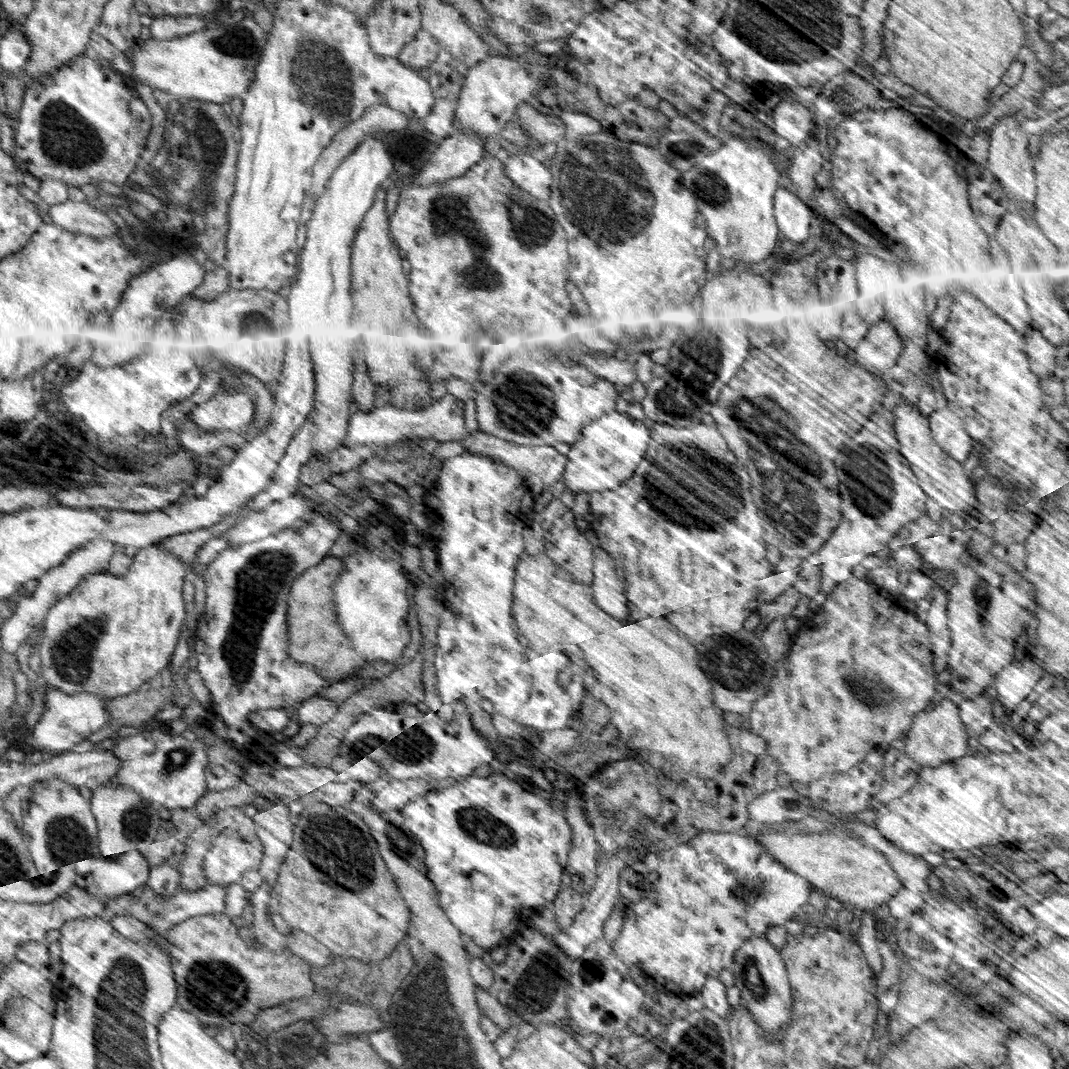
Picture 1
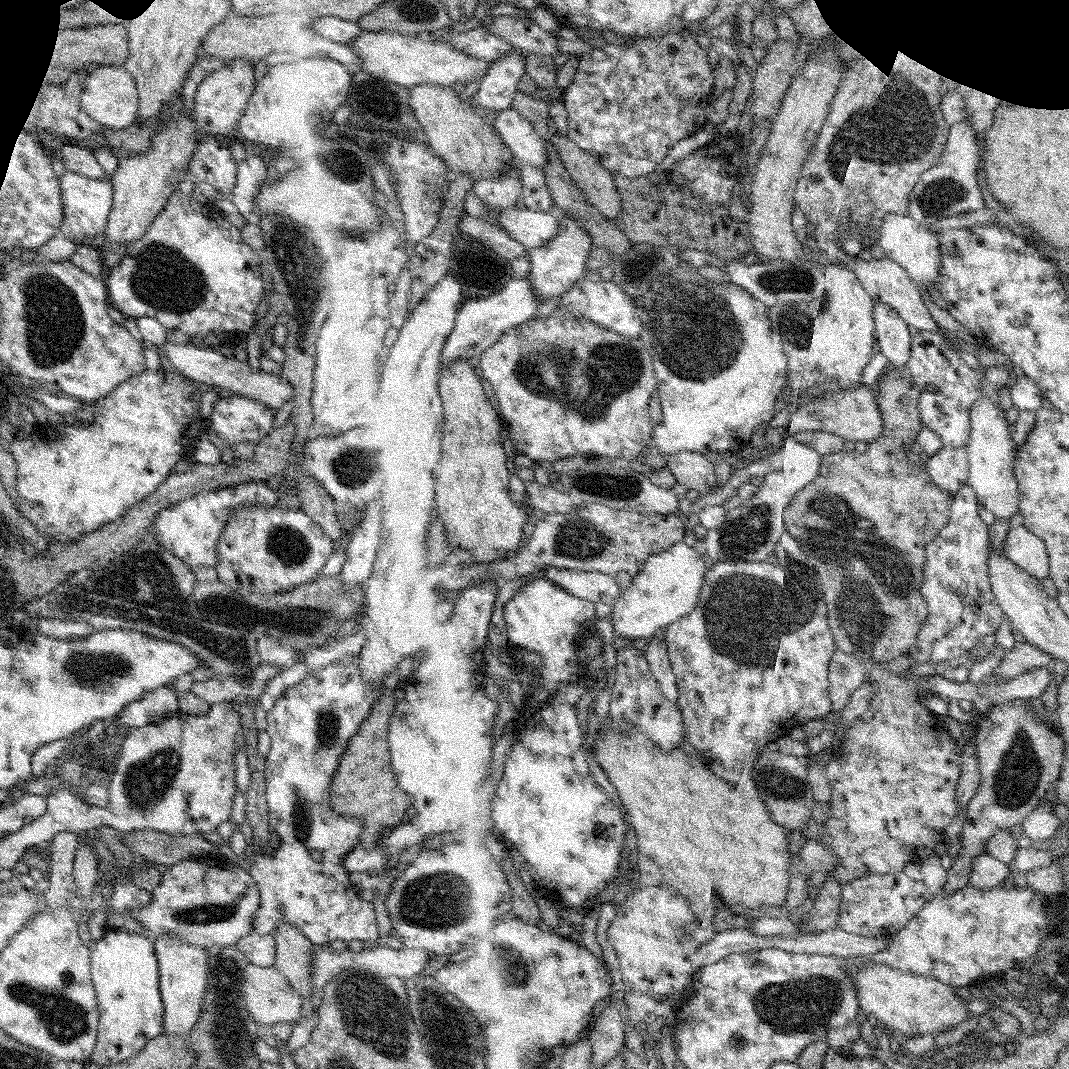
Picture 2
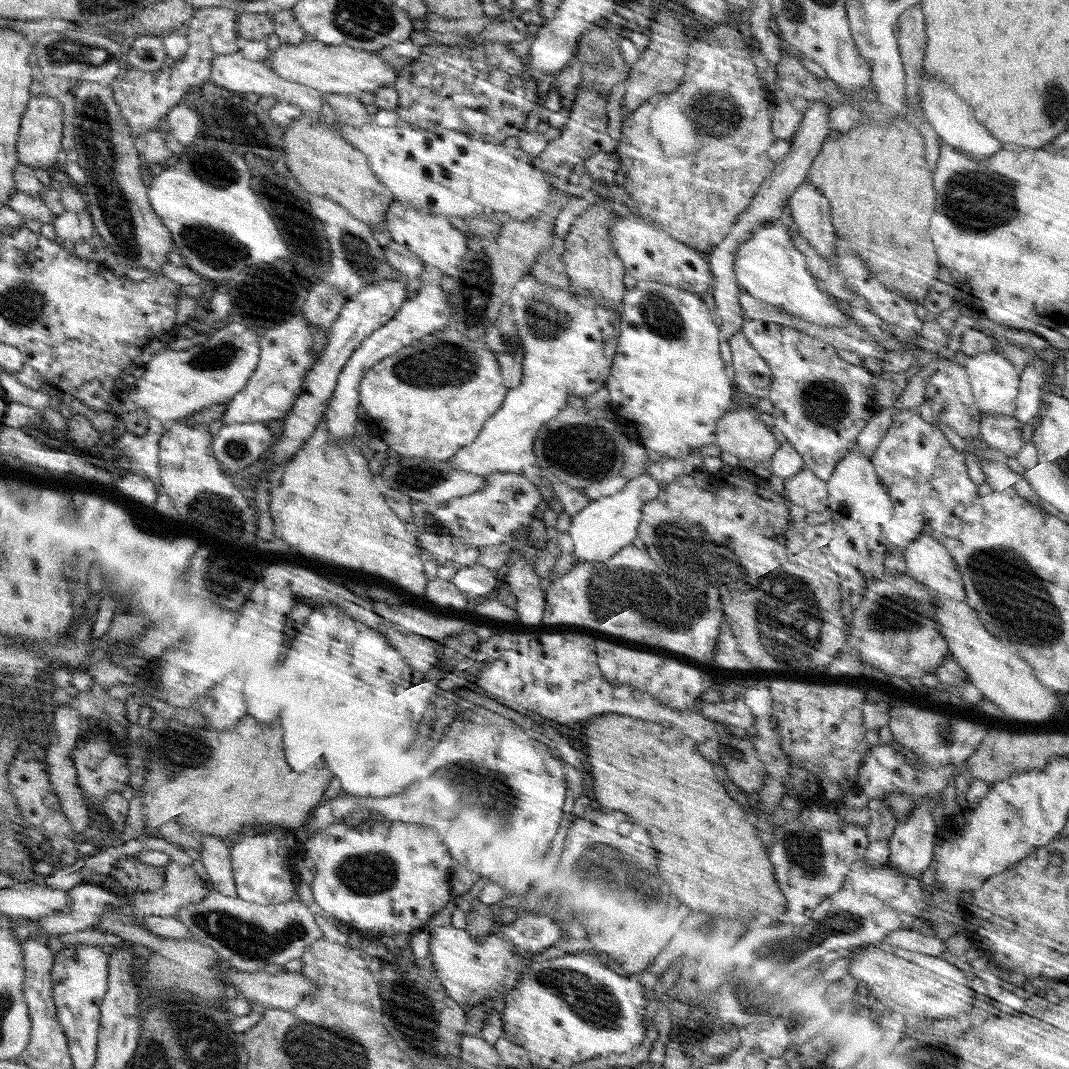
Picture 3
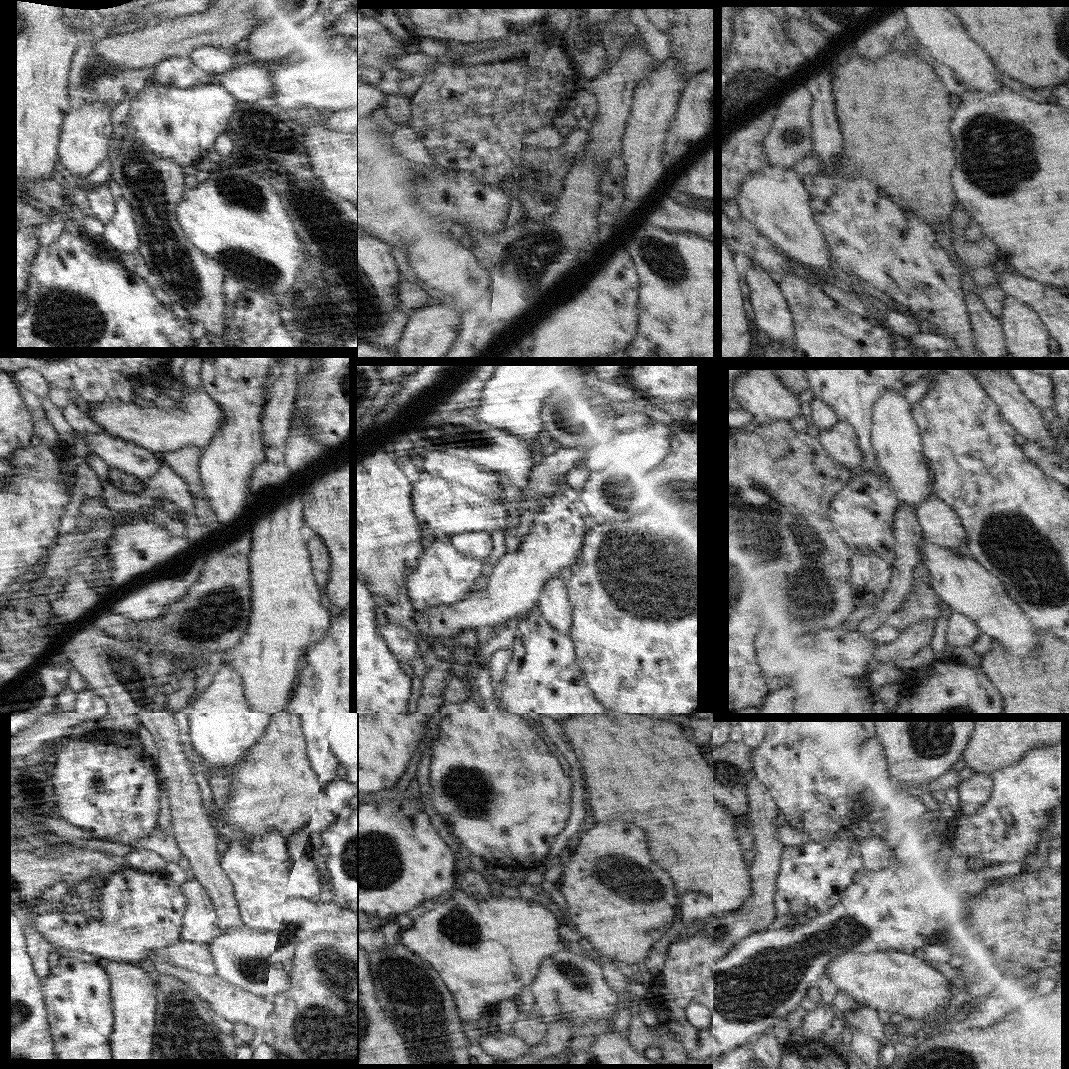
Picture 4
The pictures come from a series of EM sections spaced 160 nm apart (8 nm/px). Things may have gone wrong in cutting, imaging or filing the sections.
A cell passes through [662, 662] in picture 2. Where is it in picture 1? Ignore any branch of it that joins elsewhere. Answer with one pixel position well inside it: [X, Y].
[609, 592]

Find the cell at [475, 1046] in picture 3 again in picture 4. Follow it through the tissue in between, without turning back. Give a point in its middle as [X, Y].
[501, 1045]

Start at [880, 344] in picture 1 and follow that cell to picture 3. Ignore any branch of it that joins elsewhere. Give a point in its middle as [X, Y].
[804, 489]

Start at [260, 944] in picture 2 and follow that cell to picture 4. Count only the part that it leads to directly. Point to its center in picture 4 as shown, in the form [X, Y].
[195, 956]

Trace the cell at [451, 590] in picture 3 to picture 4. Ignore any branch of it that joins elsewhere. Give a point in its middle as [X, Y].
[444, 574]

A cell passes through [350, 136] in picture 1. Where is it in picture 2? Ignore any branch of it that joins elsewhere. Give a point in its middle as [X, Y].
[484, 232]

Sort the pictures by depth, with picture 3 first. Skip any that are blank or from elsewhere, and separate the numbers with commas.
3, 4, 2, 1

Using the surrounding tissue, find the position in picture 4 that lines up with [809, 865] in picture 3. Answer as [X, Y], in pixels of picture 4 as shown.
[814, 877]

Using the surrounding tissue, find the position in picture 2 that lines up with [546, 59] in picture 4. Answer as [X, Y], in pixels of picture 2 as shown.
[685, 87]

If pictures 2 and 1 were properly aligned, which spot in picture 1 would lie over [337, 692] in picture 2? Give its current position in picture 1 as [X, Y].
[269, 553]

